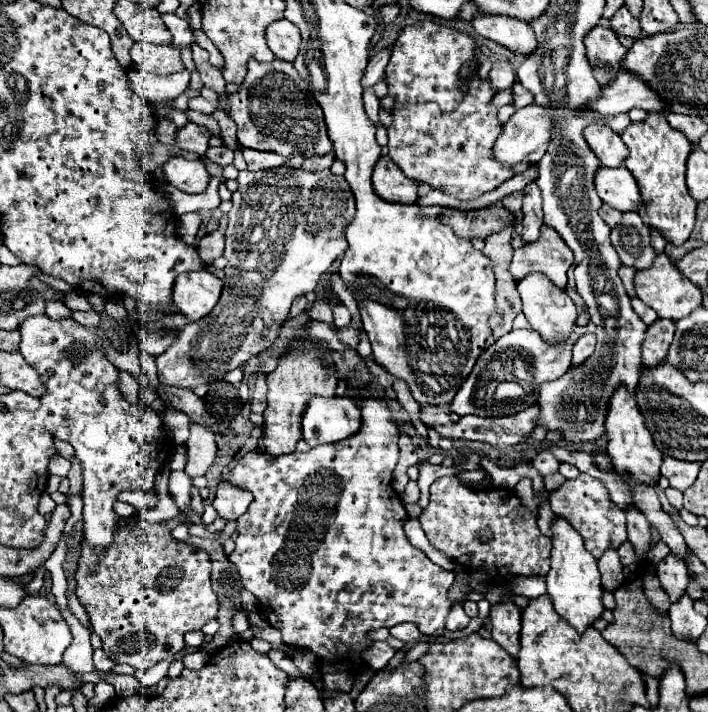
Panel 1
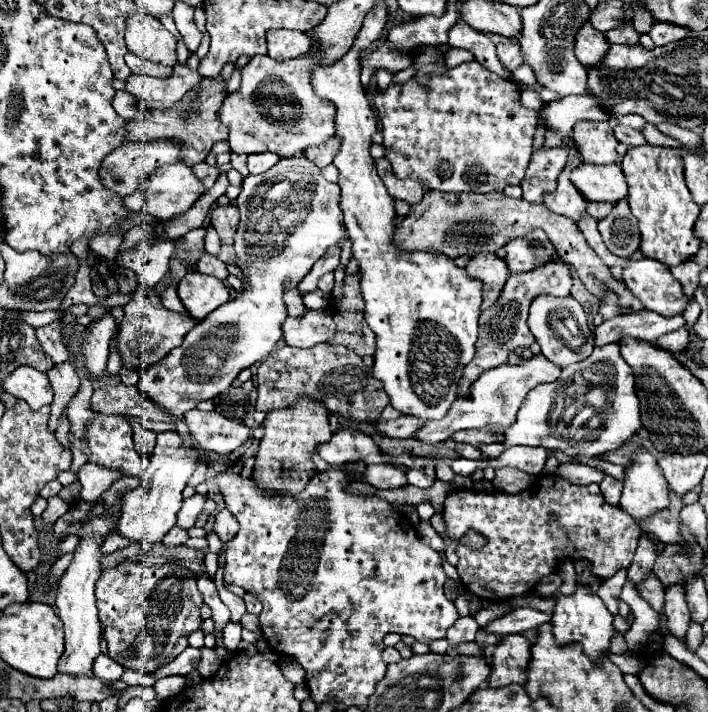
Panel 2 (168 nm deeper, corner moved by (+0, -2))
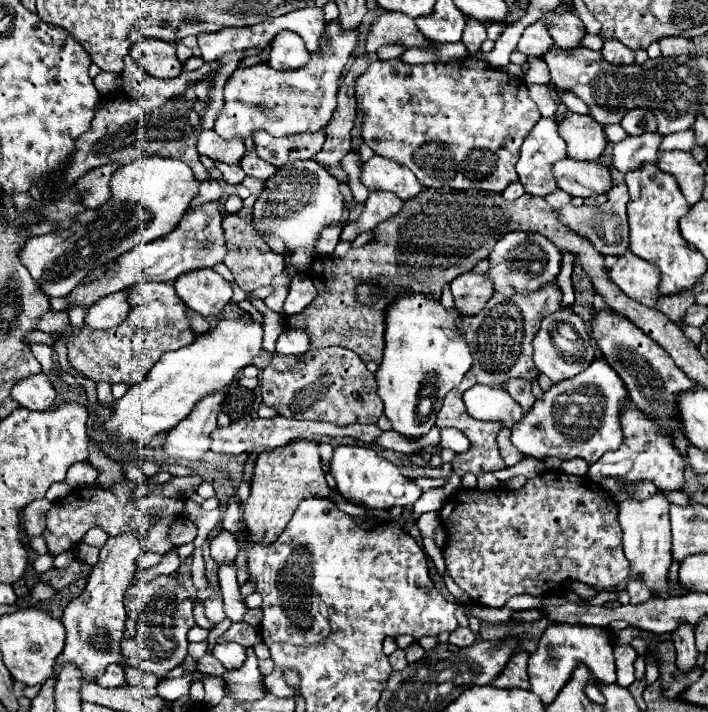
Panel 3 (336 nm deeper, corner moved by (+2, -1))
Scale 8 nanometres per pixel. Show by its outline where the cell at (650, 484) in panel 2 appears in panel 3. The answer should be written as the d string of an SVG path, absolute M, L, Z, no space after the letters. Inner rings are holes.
M662 492L652 494L646 500L626 498L618 502L618 520L624 532L624 552L632 564L630 576L642 576L646 586L656 590L662 598L666 598L666 574L672 564L670 554L670 518L668 518L668 500Z

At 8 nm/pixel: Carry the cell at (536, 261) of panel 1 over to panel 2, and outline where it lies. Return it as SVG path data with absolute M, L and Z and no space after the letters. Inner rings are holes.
M548 263L548 265L528 271L528 273L510 275L508 281L504 283L504 289L502 289L498 301L492 307L488 307L486 311L482 311L482 315L480 315L480 335L476 341L476 357L474 357L472 365L468 365L468 369L464 369L464 377L460 379L458 397L468 395L470 385L480 377L480 373L484 373L492 367L504 365L508 361L510 353L516 353L518 349L526 349L532 345L534 337L526 327L526 319L528 319L528 307L538 295L566 297L566 295L570 295L570 287L572 287L572 277L564 263Z

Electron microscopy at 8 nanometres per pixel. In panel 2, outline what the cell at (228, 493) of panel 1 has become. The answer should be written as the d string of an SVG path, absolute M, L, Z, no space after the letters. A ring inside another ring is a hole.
M222 509L222 511L216 515L214 531L216 531L216 535L220 537L222 543L226 543L226 541L230 541L232 537L236 537L236 533L238 533L238 525L236 525L232 513L228 513L228 509Z

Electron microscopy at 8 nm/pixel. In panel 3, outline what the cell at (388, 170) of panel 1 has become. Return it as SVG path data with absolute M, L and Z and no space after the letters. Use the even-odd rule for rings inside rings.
M372 156L364 162L360 180L370 192L394 192L400 200L410 200L422 190L412 172L382 156Z

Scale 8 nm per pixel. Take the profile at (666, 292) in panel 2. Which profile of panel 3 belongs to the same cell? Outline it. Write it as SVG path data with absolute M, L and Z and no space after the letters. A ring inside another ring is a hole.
M626 252L618 258L614 268L610 268L610 278L620 286L622 292L644 306L656 306L658 298L662 296L658 290L658 268L648 260L634 256L632 252Z

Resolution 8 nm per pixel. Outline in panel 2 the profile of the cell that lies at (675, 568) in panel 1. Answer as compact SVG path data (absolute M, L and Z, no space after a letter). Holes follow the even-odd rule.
M670 585L666 589L666 603L664 603L664 615L668 619L668 631L684 641L686 631L690 627L690 611L684 599L684 587L682 585Z

